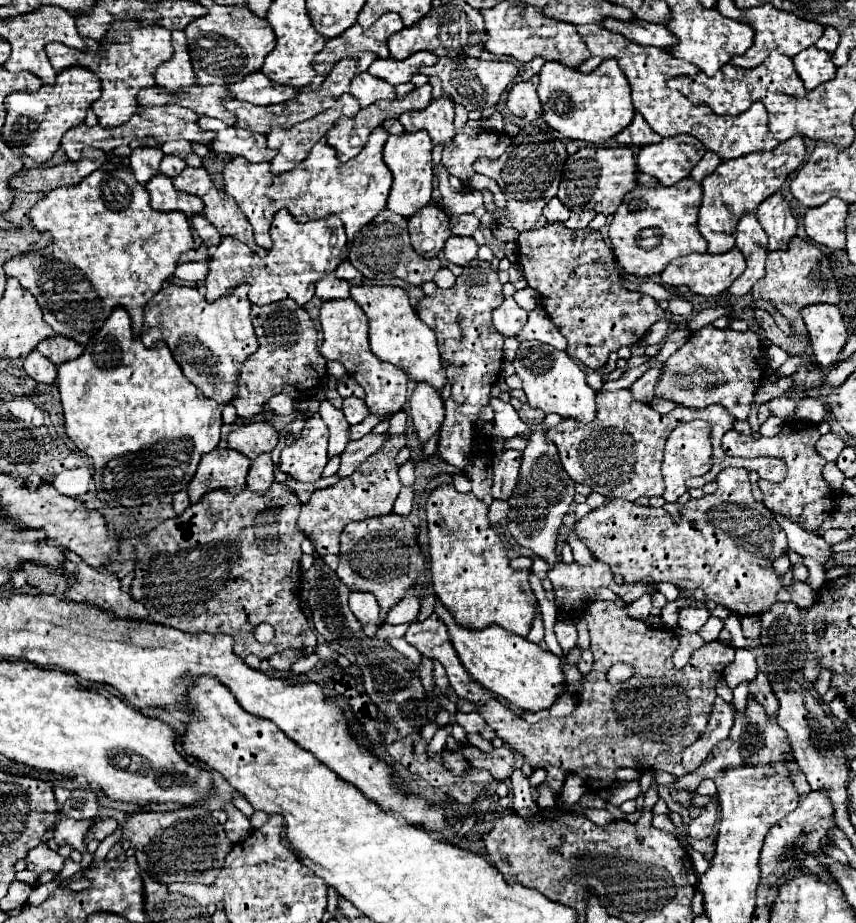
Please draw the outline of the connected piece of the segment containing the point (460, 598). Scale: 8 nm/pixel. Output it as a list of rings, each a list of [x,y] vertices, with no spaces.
[[[441,485],[431,493],[427,501],[427,521],[433,589],[457,625],[467,629],[499,625],[519,637],[527,637],[537,603],[529,587],[529,571],[509,567],[501,537],[489,525],[487,509],[489,507],[473,493],[463,495],[451,485]]]

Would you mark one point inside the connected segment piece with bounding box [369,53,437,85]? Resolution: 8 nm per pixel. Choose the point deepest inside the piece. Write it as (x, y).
(395, 72)

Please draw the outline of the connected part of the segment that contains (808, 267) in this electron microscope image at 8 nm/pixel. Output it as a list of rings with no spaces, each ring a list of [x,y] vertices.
[[[795,237],[789,243],[787,251],[771,251],[767,255],[767,275],[755,283],[751,291],[753,299],[765,299],[775,305],[775,309],[791,323],[797,333],[805,333],[805,323],[801,317],[801,309],[813,303],[839,303],[839,287],[835,285],[835,277],[829,265],[827,255],[813,243]]]

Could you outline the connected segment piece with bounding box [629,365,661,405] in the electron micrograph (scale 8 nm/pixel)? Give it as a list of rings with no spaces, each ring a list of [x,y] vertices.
[[[661,365],[651,367],[643,377],[639,377],[639,379],[629,387],[629,391],[631,391],[633,397],[635,397],[635,401],[641,401],[641,403],[651,405],[651,401],[653,401],[653,387],[655,387],[655,383],[659,381],[659,375],[661,375]]]

